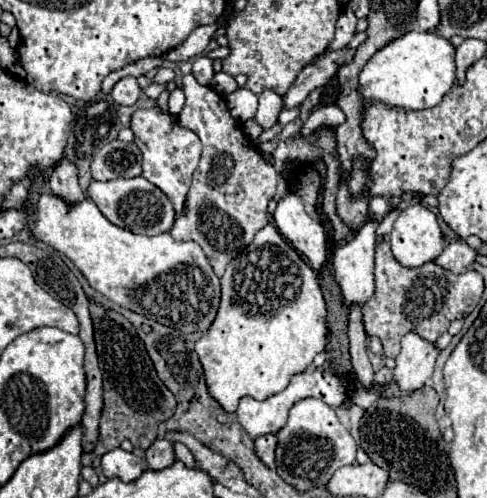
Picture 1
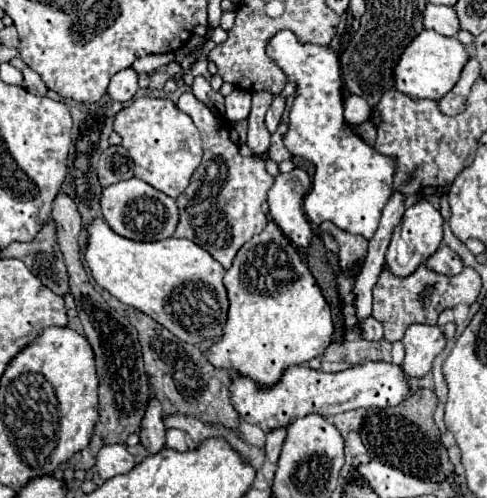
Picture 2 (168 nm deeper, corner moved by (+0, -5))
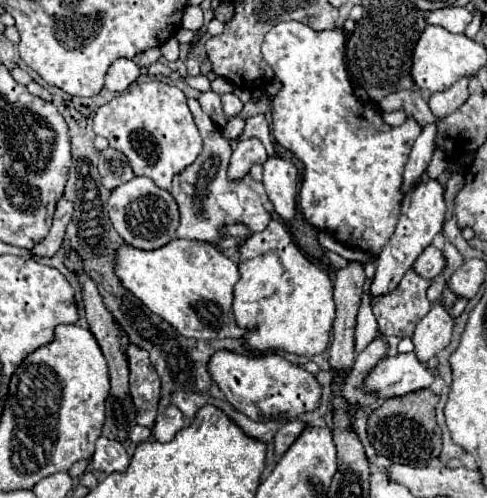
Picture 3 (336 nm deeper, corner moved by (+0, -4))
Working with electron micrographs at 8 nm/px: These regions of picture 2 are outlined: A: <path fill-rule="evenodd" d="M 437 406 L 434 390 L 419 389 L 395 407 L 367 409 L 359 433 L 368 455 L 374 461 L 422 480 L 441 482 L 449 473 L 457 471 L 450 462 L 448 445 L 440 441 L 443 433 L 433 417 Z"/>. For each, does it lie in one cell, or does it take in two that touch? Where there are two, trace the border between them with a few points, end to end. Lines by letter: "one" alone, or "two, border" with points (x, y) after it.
A: one

